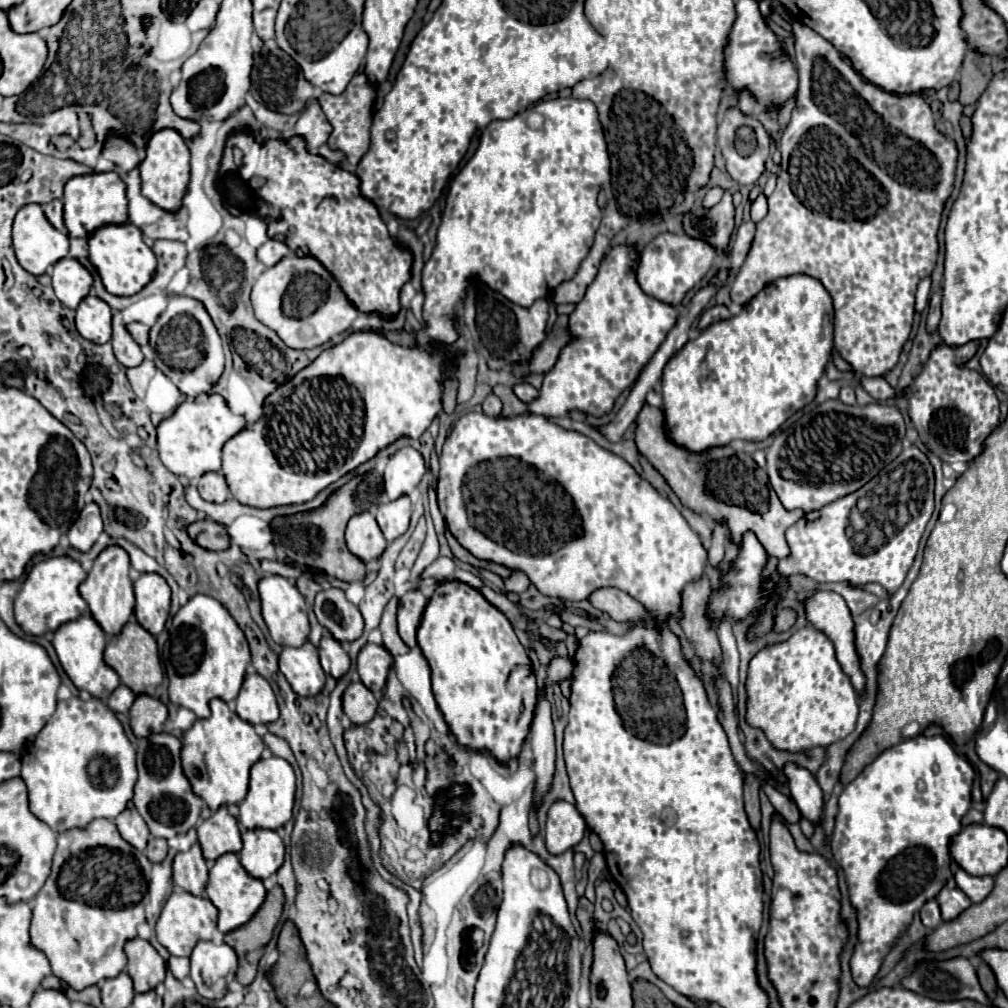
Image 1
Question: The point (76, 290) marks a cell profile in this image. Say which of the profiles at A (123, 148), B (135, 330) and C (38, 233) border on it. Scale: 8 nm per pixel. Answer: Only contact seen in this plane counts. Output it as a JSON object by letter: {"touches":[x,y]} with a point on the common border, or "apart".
{"A":"apart","B":"apart","C":{"touches":[56,261]}}

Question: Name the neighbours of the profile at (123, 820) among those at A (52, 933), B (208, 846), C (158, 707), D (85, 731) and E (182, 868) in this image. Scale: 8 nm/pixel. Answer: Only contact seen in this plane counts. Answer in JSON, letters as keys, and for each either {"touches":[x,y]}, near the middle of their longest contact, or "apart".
{"A":{"touches":[122,836]},"B":"apart","C":"apart","D":{"touches":[120,812]},"E":"apart"}

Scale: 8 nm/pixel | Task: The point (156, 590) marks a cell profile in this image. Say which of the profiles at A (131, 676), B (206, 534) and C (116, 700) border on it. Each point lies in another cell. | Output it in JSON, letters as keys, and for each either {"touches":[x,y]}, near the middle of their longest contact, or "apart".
{"A":{"touches":[144,627]},"B":"apart","C":"apart"}

